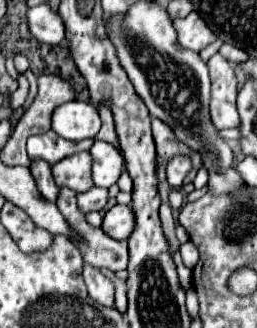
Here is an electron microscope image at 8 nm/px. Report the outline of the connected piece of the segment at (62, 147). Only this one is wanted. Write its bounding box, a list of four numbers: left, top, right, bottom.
[27,131,93,165]

